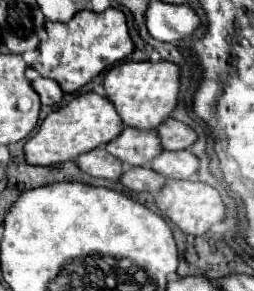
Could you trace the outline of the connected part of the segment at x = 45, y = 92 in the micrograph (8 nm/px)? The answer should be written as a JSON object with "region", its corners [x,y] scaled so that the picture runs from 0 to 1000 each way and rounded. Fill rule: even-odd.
{"region":[[[142,265],[126,278],[126,306],[157,326],[165,361],[228,361],[236,340],[244,340],[244,306],[228,299],[228,285],[213,271]]]}

